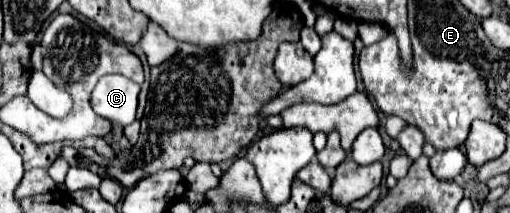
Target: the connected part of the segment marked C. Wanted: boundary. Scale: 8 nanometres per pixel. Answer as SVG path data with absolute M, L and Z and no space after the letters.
M105 75L93 89L91 107L99 117L127 127L135 121L139 89L123 75Z

